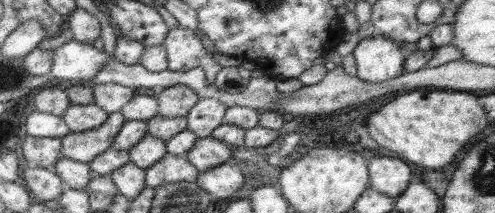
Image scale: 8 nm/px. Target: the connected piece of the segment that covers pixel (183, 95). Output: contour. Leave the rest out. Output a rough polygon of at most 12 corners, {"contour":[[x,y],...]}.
{"contour":[[183,84],[156,92],[157,115],[186,117],[200,100]]}

